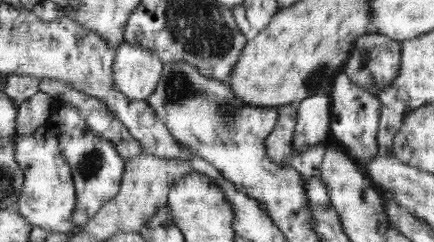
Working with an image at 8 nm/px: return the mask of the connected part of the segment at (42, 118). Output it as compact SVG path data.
M39 90L34 96L21 102L16 118L16 138L24 133L31 133L48 122L49 116L54 113L55 99Z

